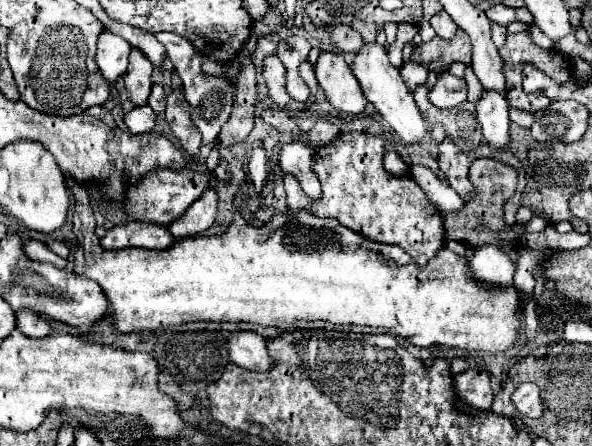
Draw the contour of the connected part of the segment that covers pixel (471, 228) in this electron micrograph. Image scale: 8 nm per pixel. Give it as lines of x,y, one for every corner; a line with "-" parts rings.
477,158
469,168
469,176
471,176
471,182
475,184
476,196
471,202
467,202
459,212
447,214
443,218
447,236
451,240
465,242
471,248
477,248
477,246
483,246
483,244
499,246
499,250
505,252
513,260
513,264
517,266
521,246
519,244
503,244
503,240
497,238
497,234
501,230
507,230
504,218
504,204
513,196
516,190
517,172
515,168
509,166
509,164
503,164
503,162
495,160
495,158

